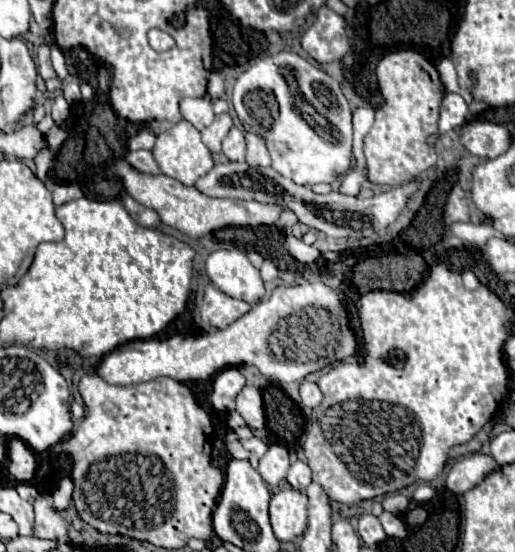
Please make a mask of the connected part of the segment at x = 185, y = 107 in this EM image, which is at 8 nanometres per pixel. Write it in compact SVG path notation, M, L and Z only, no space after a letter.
M186 97L186 99L182 99L180 111L182 111L184 119L190 121L196 129L204 129L204 127L208 127L214 121L212 101L208 101L208 99Z

